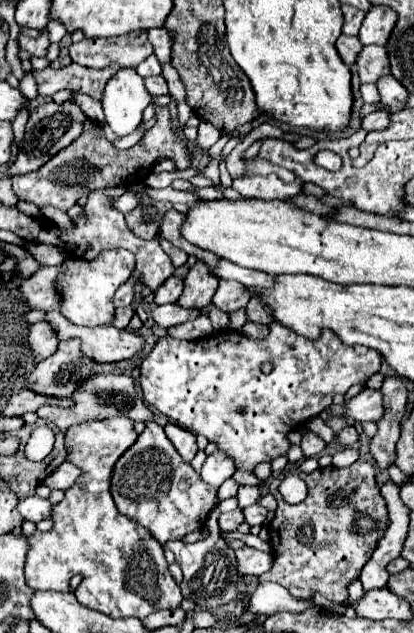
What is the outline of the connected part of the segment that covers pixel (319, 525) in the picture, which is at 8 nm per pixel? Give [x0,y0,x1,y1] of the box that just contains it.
[260,460,388,602]

